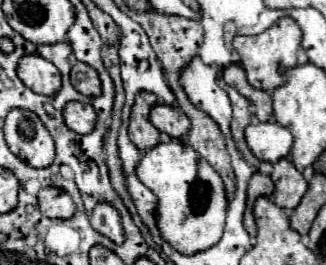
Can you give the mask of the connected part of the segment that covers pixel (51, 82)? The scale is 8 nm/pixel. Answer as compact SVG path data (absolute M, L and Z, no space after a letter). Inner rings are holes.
M22 55L18 61L18 77L34 93L54 95L60 89L60 71L40 55Z

